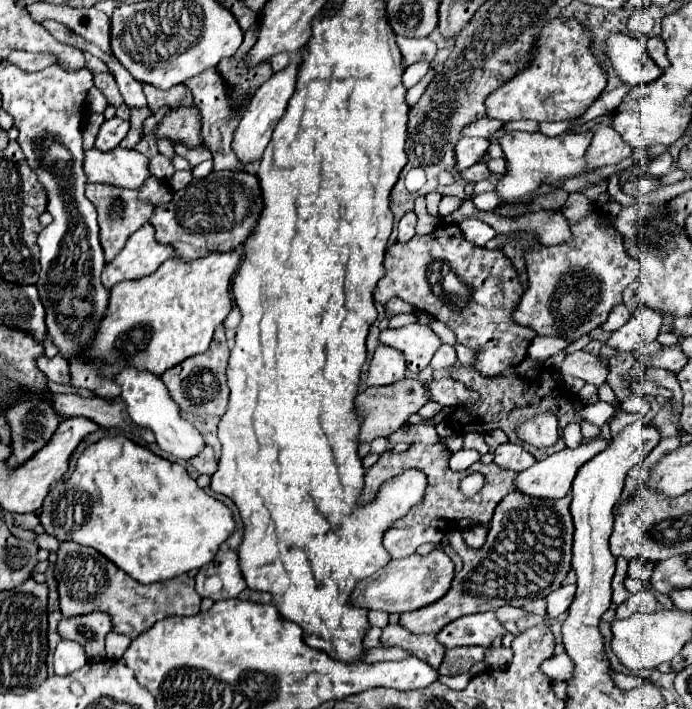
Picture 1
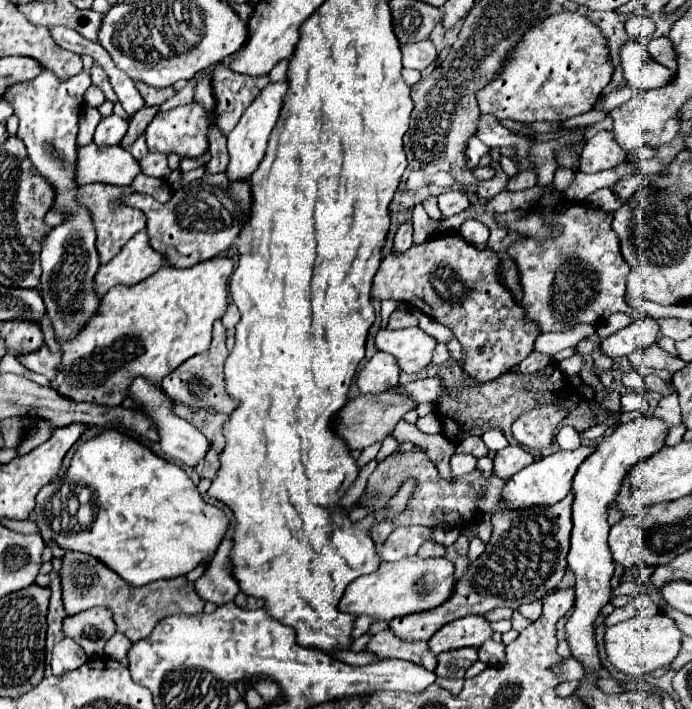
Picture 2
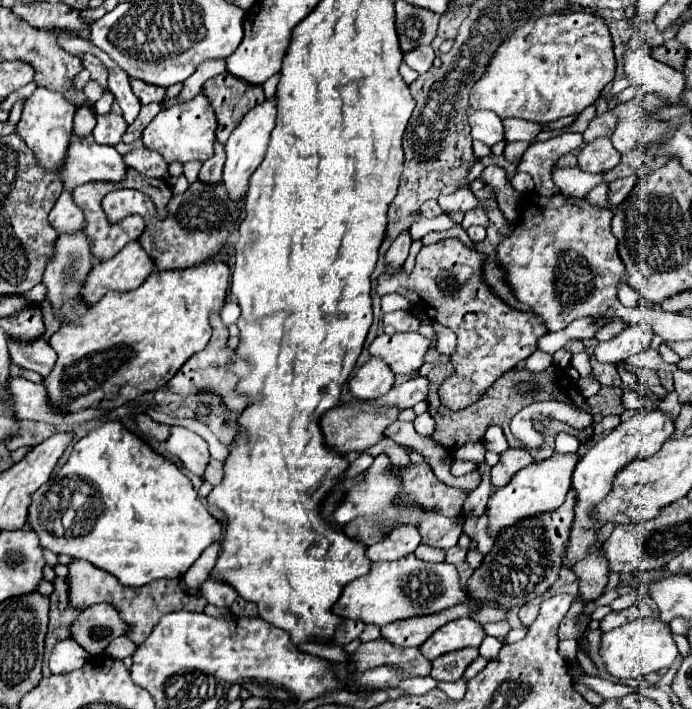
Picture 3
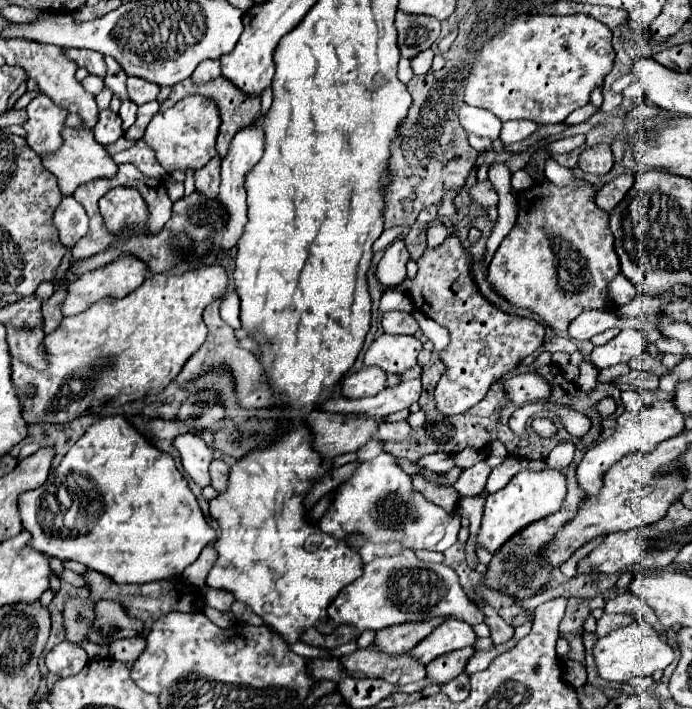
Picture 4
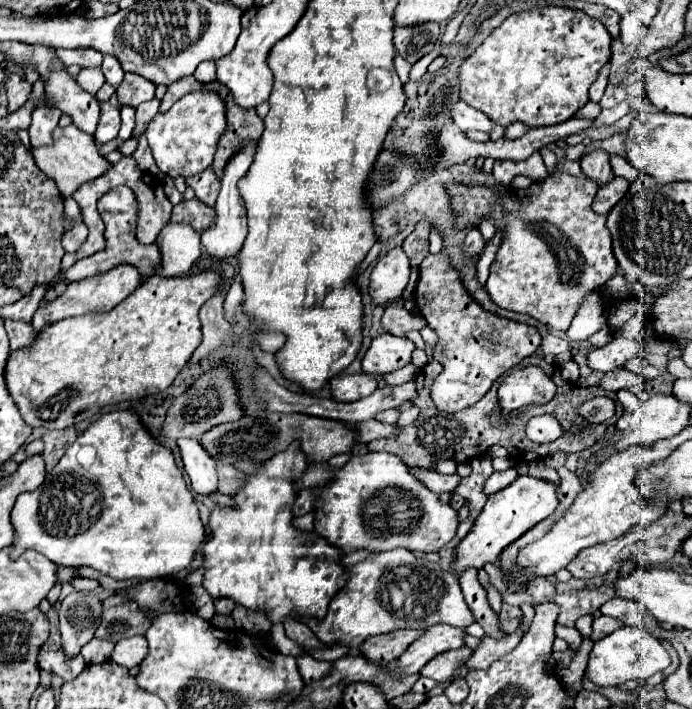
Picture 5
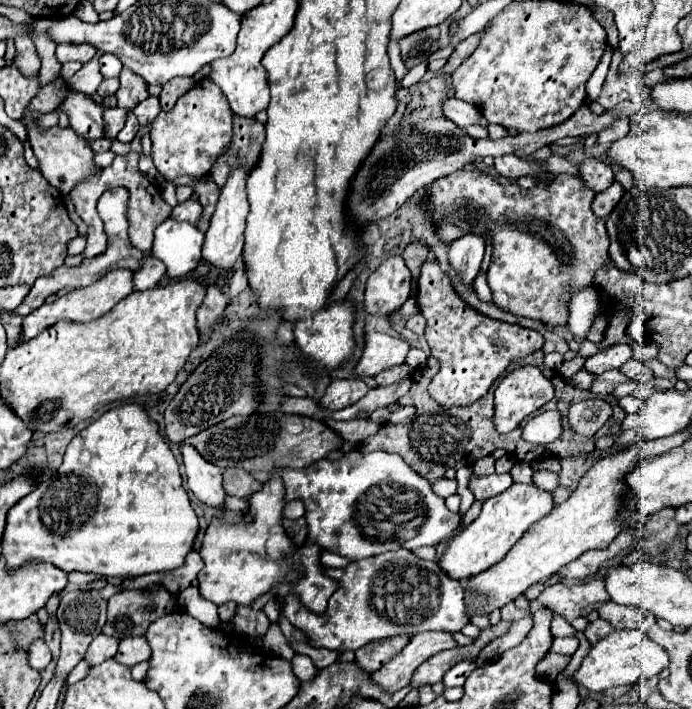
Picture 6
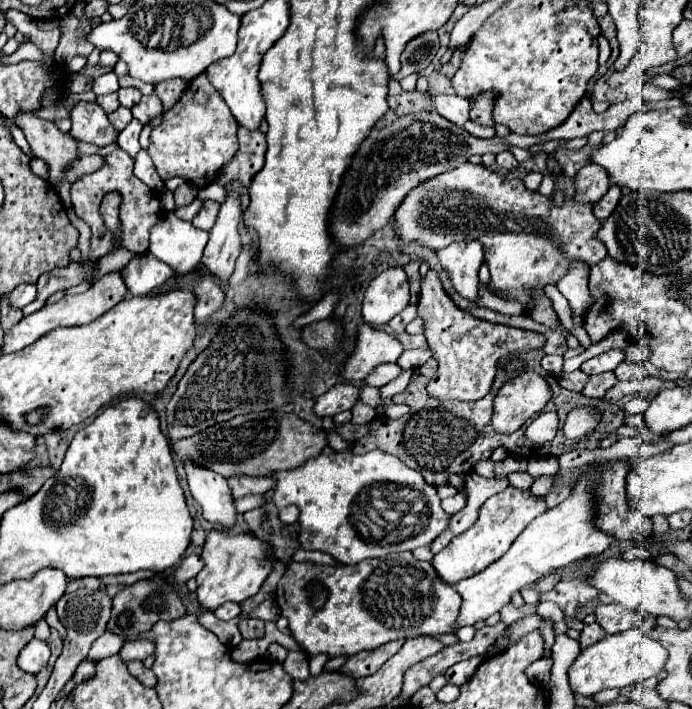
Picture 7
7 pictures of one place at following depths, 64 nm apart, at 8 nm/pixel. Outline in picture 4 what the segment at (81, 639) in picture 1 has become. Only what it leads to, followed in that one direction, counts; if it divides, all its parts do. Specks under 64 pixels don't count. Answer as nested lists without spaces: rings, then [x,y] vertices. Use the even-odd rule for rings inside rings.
[[[114,600],[96,602],[96,622],[88,640],[94,644],[110,644],[112,640],[132,638],[144,630],[144,624],[138,618],[126,614],[124,606]]]

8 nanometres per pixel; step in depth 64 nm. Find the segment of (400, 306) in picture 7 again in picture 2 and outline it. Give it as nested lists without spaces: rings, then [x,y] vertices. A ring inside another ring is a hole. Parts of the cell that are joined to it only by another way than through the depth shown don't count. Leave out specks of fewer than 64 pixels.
[[[402,224],[394,236],[394,248],[392,254],[402,254],[412,246],[412,224]]]

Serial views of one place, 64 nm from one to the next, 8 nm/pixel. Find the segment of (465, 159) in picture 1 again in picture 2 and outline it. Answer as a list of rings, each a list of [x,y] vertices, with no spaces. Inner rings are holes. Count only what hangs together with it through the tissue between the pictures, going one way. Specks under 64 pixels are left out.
[[[472,136],[468,142],[468,166],[476,168],[480,158],[488,156],[488,152],[490,152],[490,148],[484,142],[480,142],[476,136]]]

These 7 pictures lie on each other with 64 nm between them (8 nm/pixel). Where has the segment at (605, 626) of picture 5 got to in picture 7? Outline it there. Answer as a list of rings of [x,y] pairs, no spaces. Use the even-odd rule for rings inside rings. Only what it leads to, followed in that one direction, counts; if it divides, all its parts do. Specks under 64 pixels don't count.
[[[596,622],[590,624],[590,626],[584,626],[584,630],[580,632],[580,638],[578,638],[580,648],[588,648],[588,646],[592,646],[592,644],[596,644],[598,640],[602,640],[604,636],[606,636],[604,630],[600,630],[600,626],[596,626]]]

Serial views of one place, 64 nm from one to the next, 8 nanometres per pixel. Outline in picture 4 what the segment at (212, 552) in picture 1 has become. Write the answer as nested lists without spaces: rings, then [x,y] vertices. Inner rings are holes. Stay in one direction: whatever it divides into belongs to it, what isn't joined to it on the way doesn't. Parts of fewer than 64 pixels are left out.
[[[120,414],[96,420],[66,452],[44,486],[20,494],[20,522],[22,528],[30,532],[32,538],[28,546],[34,550],[62,562],[82,562],[116,584],[146,584],[150,580],[180,576],[216,536],[190,492],[188,482],[176,470],[172,456],[152,446]]]

